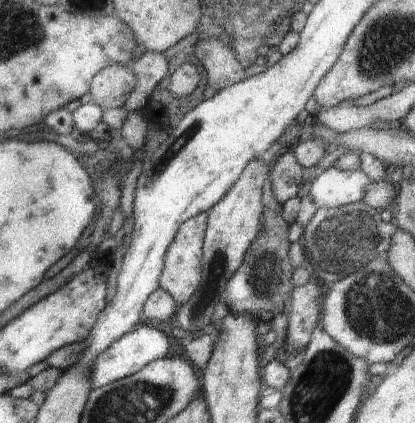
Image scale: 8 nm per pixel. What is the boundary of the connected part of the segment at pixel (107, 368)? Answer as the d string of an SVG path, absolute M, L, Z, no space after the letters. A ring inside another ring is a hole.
M146 321L138 324L123 335L119 340L115 340L107 350L101 352L93 362L93 370L91 372L91 388L99 388L106 384L115 382L116 380L131 376L139 372L141 368L145 368L149 362L153 362L159 358L165 358L169 352L168 334L157 330Z

